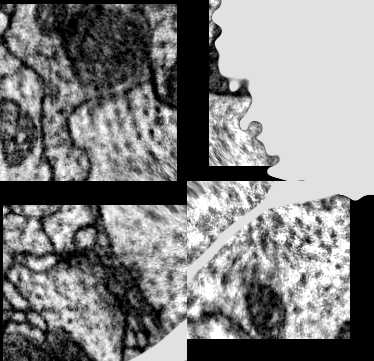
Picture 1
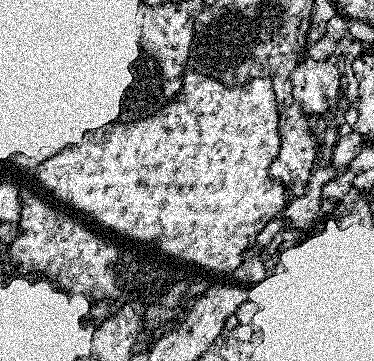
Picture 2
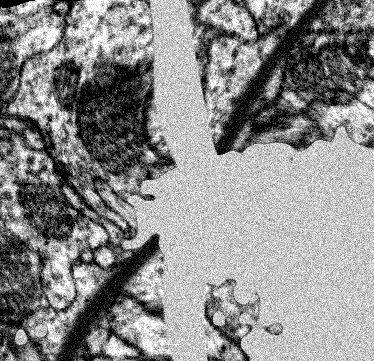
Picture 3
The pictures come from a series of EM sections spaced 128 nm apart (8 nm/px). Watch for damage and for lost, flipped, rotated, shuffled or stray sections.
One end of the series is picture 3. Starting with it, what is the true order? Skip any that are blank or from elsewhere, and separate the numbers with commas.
3, 1, 2

